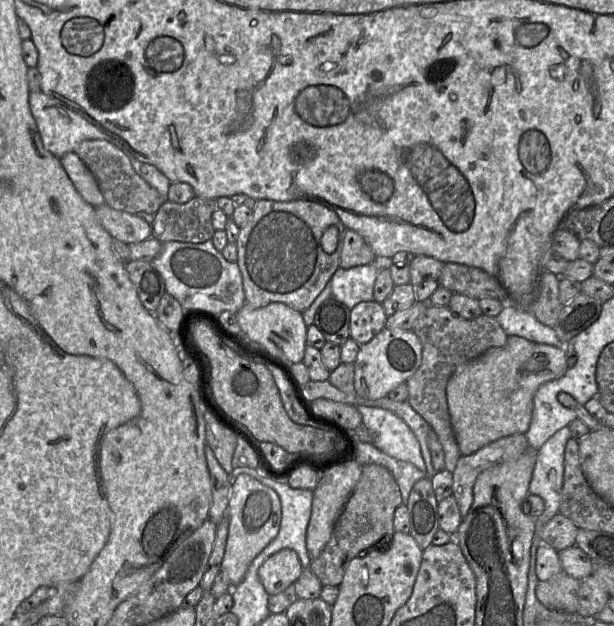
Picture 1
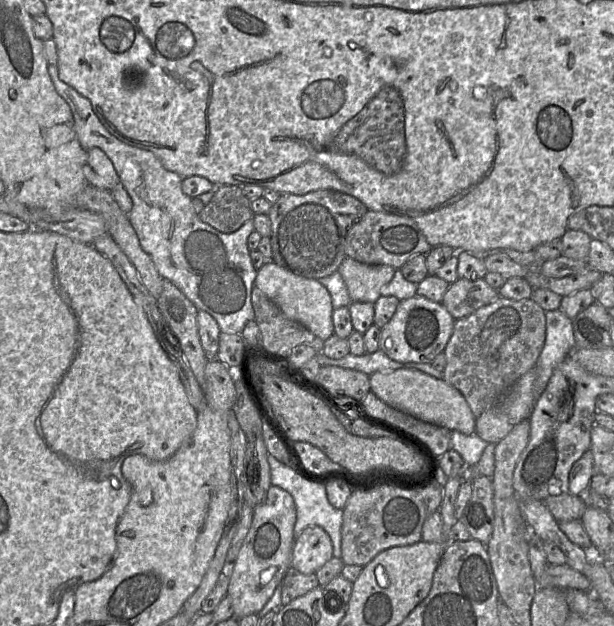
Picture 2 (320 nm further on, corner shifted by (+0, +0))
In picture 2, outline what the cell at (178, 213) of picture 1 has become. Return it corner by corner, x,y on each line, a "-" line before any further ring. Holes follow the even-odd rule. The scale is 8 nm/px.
237,185
216,186
199,218
222,233
233,233
253,218
249,201

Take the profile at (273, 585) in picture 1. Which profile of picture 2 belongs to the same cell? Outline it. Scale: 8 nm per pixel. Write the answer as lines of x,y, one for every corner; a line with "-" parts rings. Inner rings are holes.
308,526
295,539
291,567
302,574
315,574
333,557
333,545
327,532
319,526

